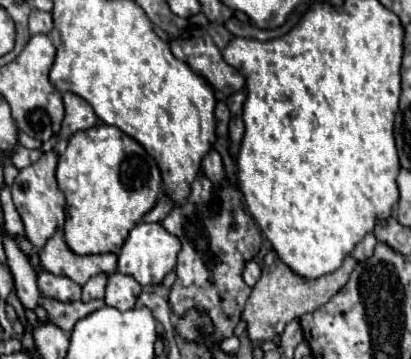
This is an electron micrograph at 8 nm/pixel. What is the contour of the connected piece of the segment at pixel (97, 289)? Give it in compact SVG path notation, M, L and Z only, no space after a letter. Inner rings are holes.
M97 273L97 275L93 275L93 277L83 285L83 301L103 299L103 295L105 295L105 283L107 283L107 273Z

